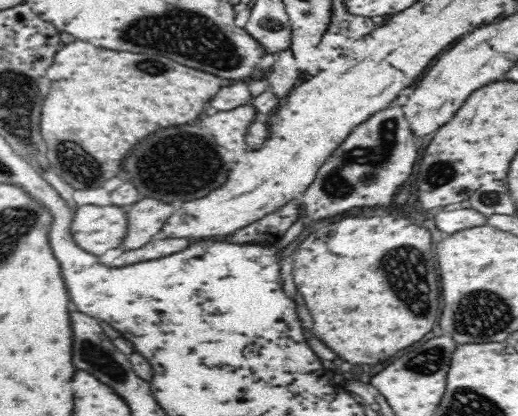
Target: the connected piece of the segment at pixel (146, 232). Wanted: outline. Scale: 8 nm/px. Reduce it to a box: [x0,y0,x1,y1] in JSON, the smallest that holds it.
[120,198,177,249]

